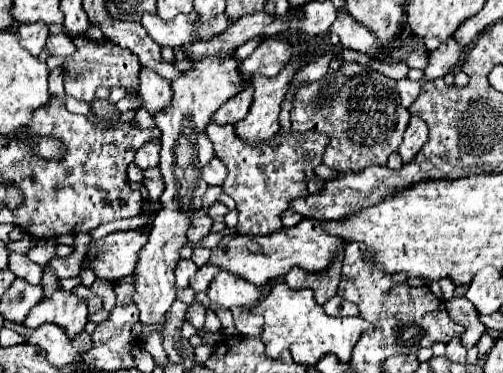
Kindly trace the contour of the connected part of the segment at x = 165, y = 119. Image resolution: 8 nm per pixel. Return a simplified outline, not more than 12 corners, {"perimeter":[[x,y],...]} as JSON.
{"perimeter":[[233,59],[171,83],[159,197],[137,261],[143,325],[165,323],[175,265],[215,157],[205,121],[239,93]]}

